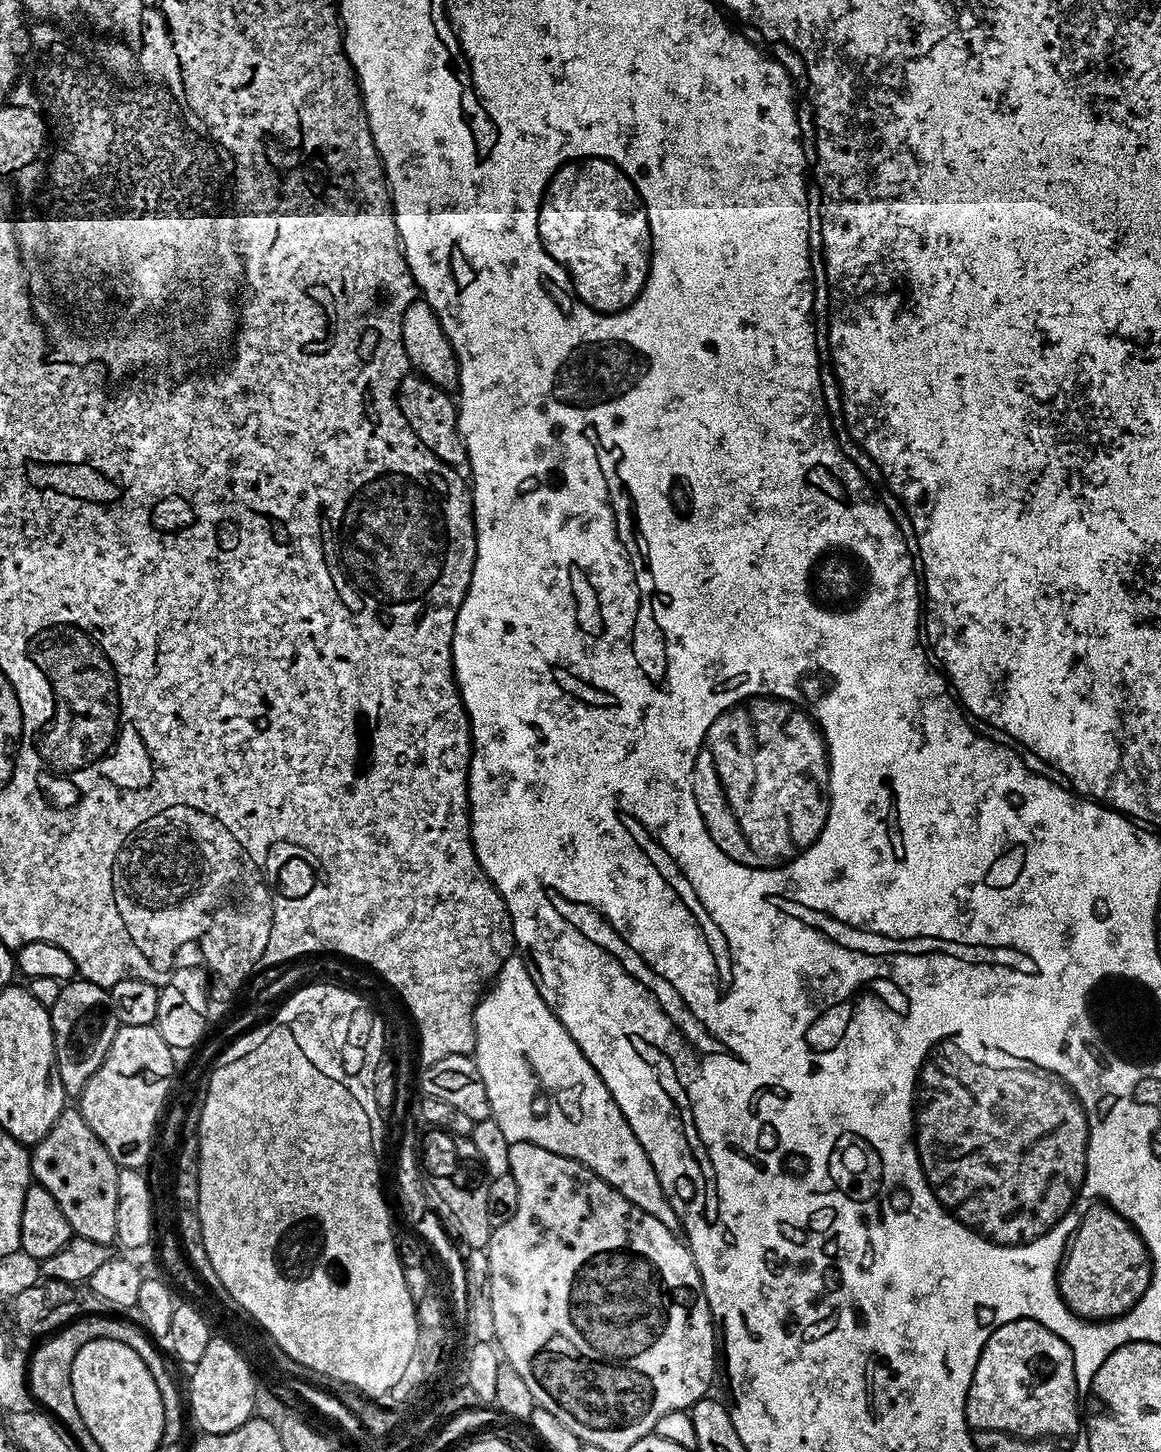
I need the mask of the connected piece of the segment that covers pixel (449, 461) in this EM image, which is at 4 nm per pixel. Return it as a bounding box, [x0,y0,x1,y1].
[398,374,472,478]

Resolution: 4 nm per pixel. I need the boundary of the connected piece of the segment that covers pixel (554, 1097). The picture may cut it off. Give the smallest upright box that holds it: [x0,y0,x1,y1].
[474,955,680,1229]

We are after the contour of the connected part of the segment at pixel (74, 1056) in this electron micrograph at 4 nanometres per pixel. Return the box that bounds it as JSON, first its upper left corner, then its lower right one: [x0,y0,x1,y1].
[50,978,117,1094]

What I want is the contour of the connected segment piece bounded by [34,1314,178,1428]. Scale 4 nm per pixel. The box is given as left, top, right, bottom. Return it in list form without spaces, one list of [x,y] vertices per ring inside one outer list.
[[[81,1315],[64,1325],[63,1328],[52,1333],[51,1336],[41,1339],[36,1348],[36,1360],[34,1356],[34,1400],[41,1409],[47,1410],[55,1419],[59,1420],[65,1428],[72,1424],[72,1406],[74,1402],[74,1390],[70,1383],[72,1367],[74,1366],[74,1354],[86,1346],[86,1342],[94,1342],[99,1339],[117,1340],[126,1346],[137,1349],[146,1362],[150,1374],[156,1377],[158,1390],[161,1388],[178,1388],[178,1380],[172,1377],[164,1356],[159,1352],[147,1331],[141,1330],[135,1324],[129,1324],[127,1320],[118,1316],[93,1316]]]

